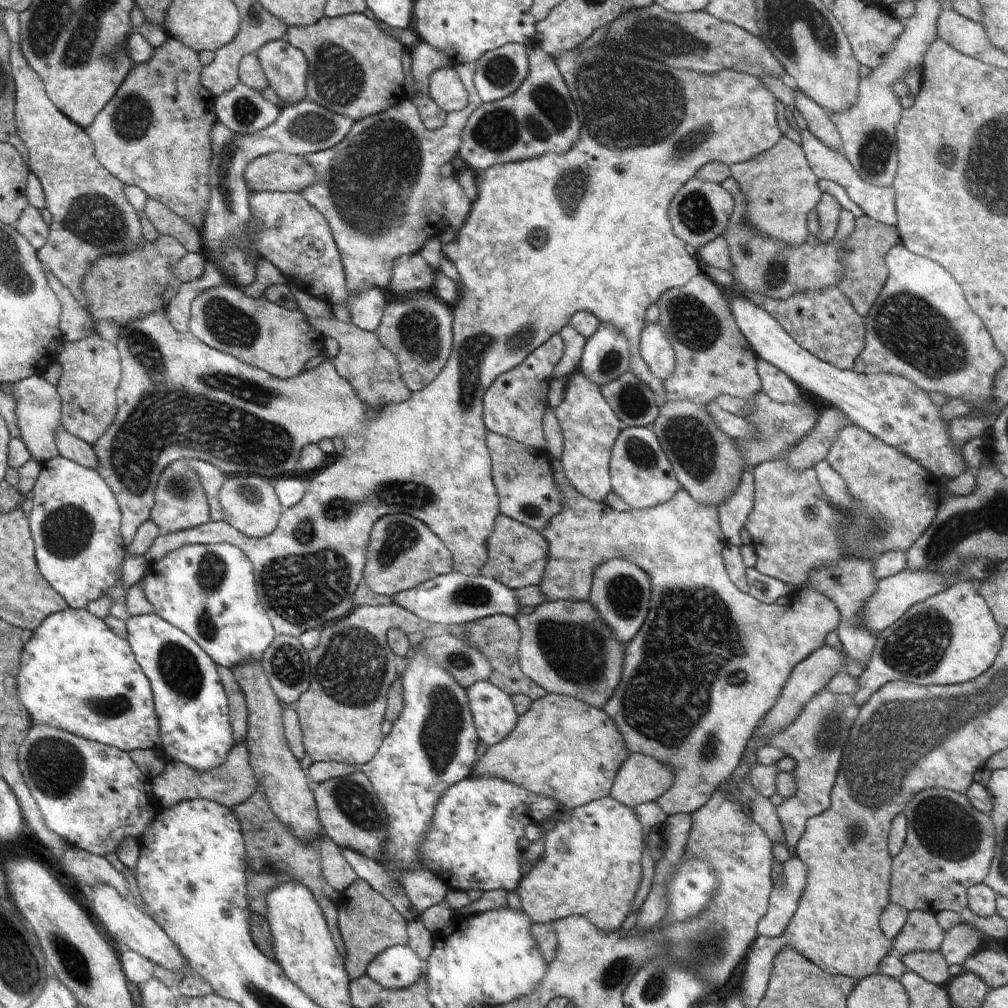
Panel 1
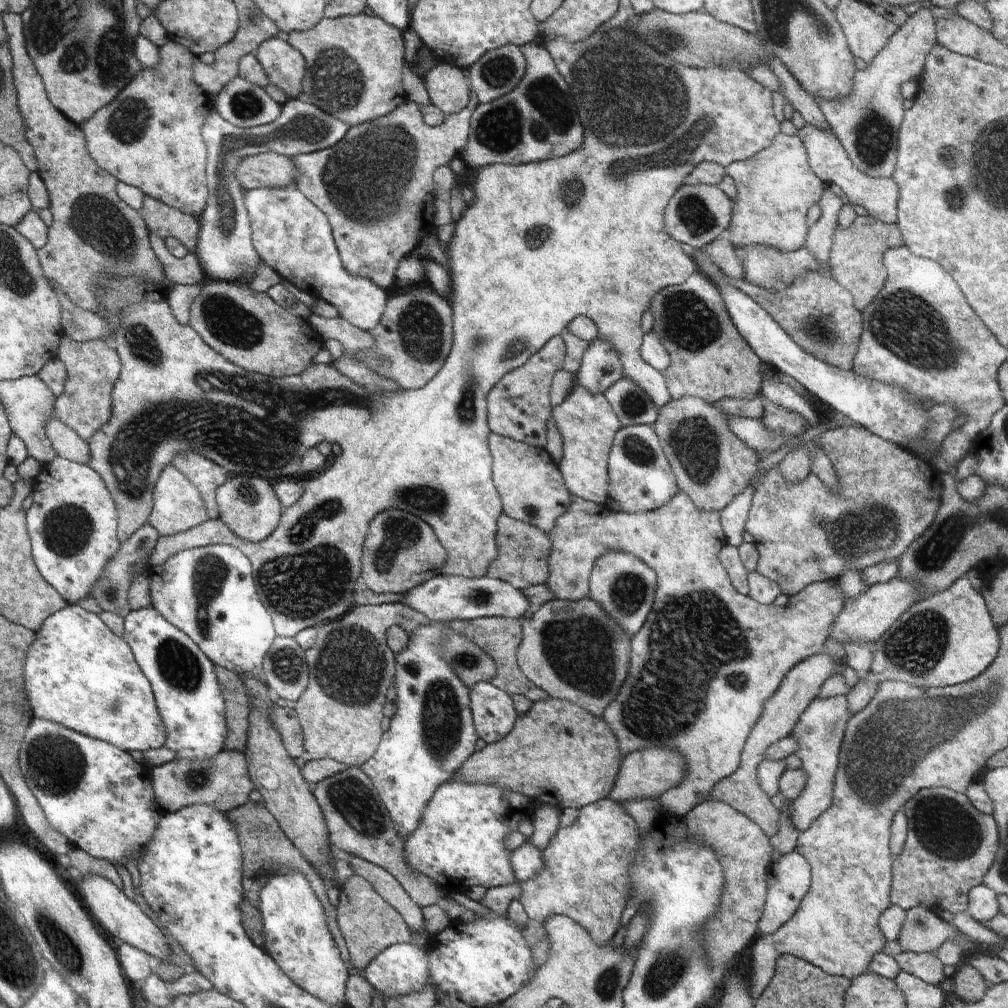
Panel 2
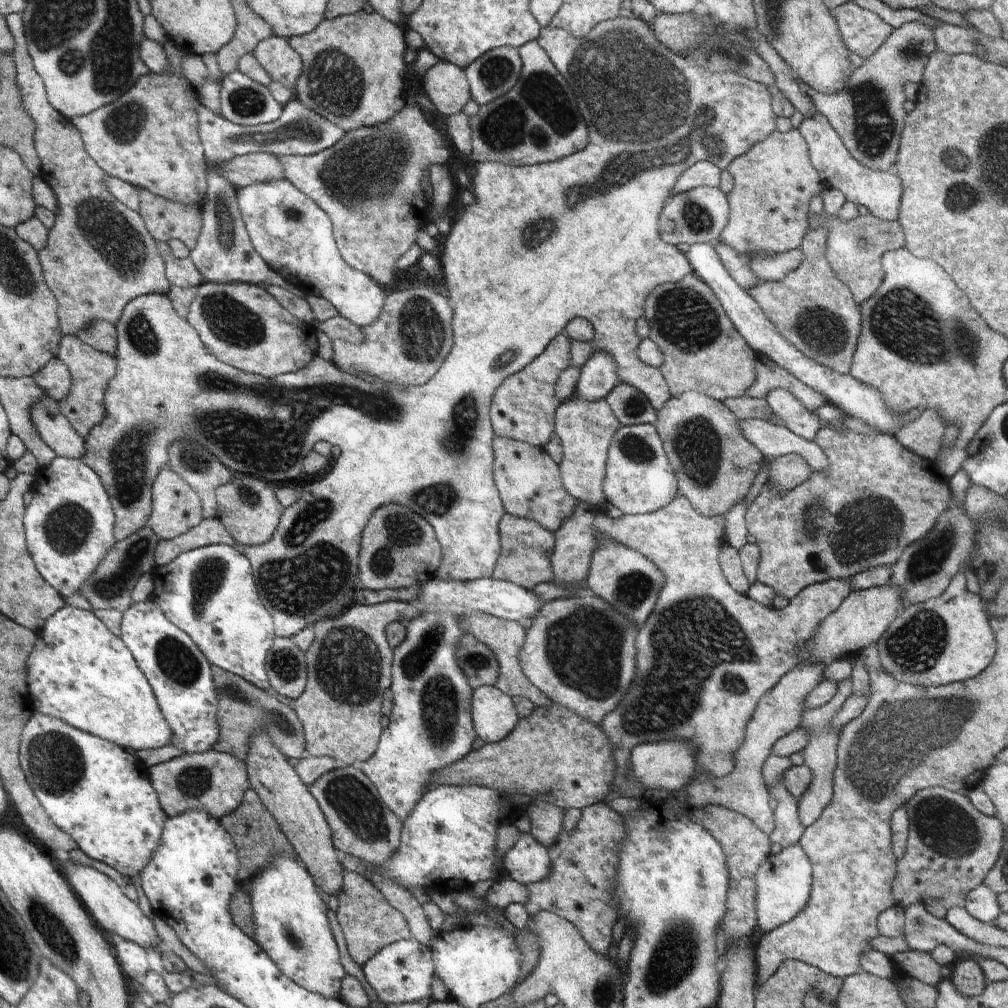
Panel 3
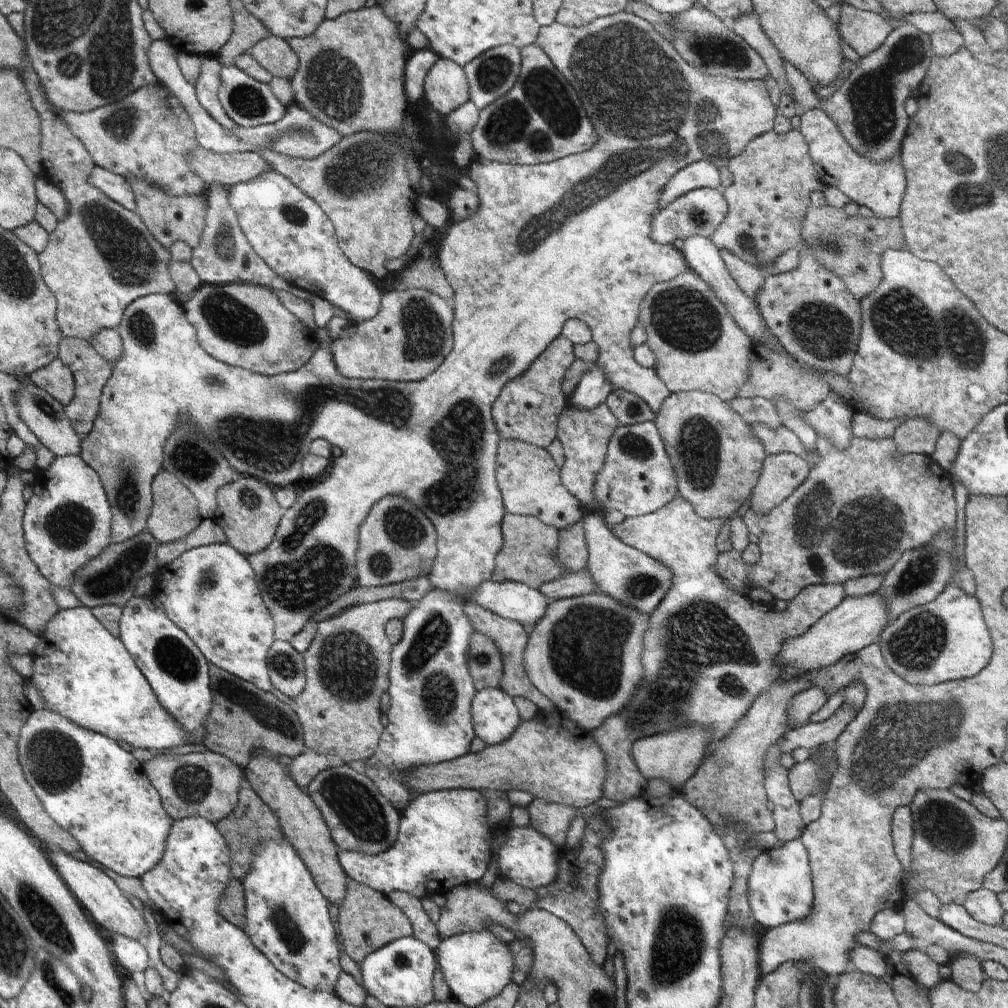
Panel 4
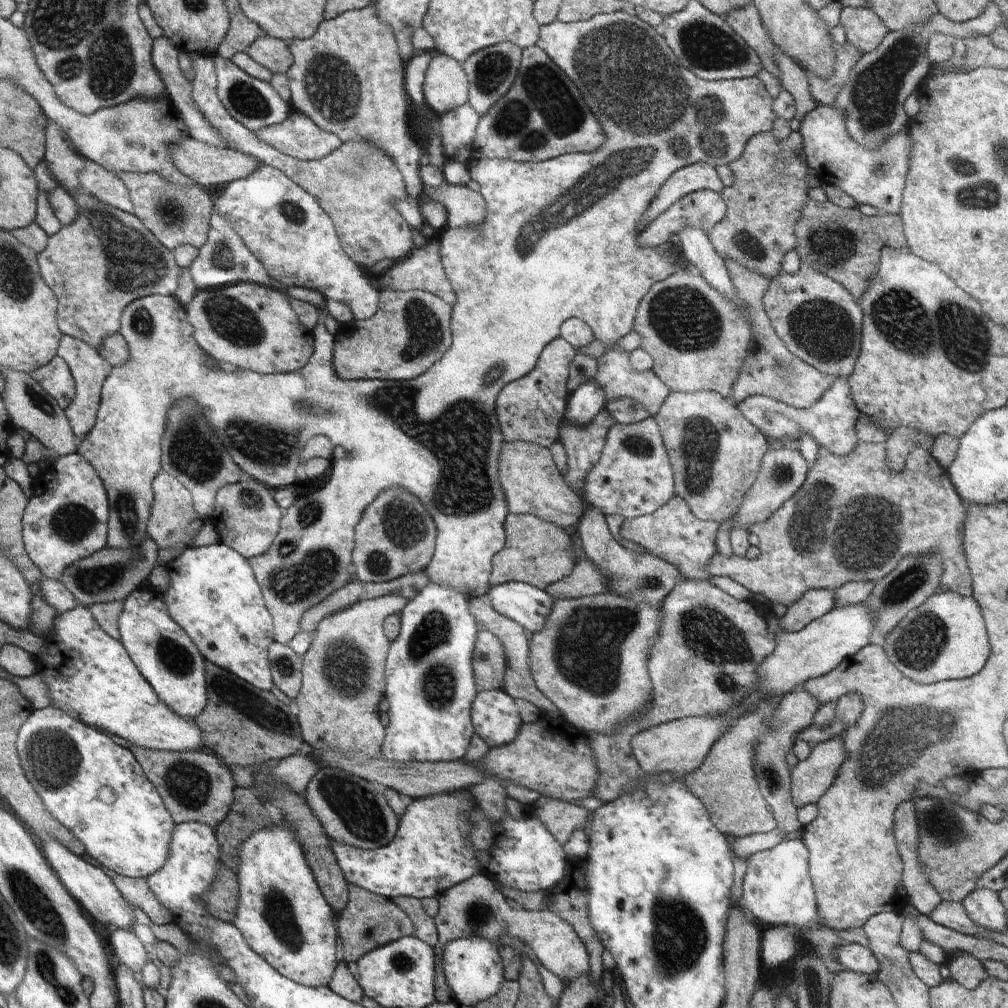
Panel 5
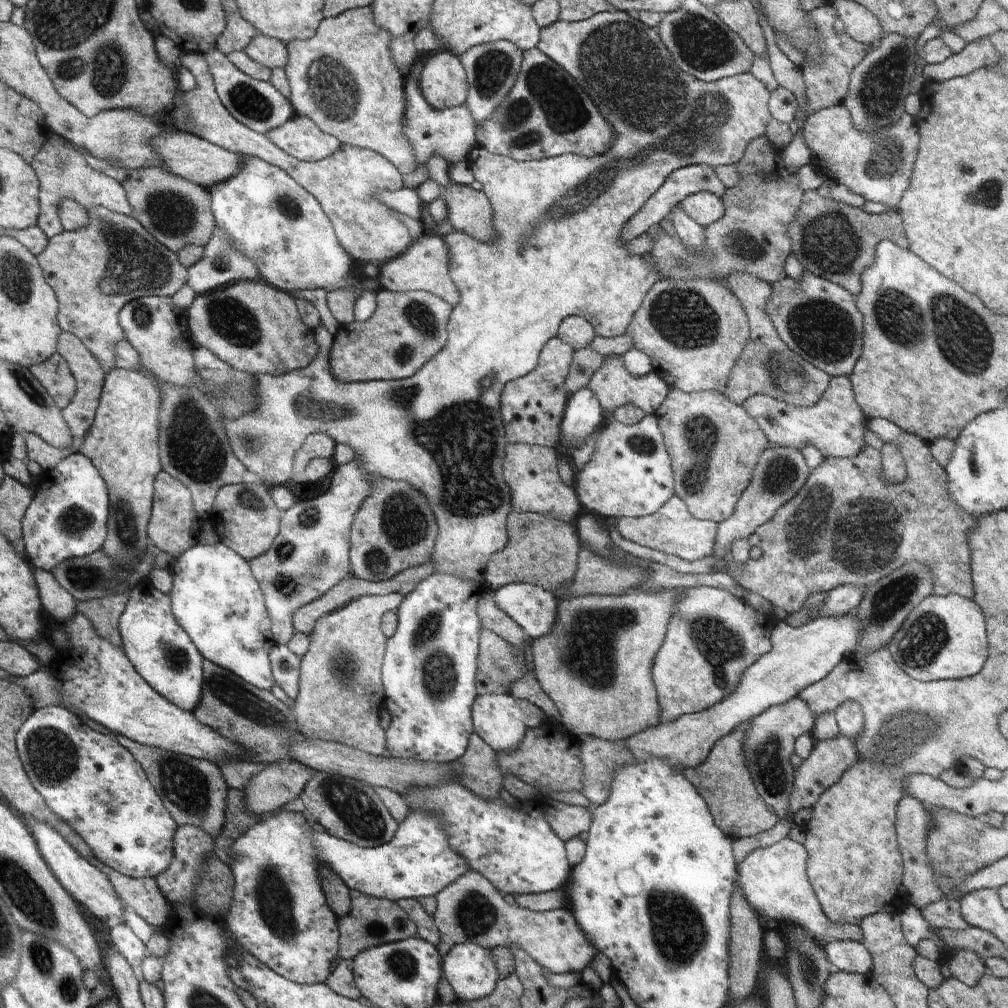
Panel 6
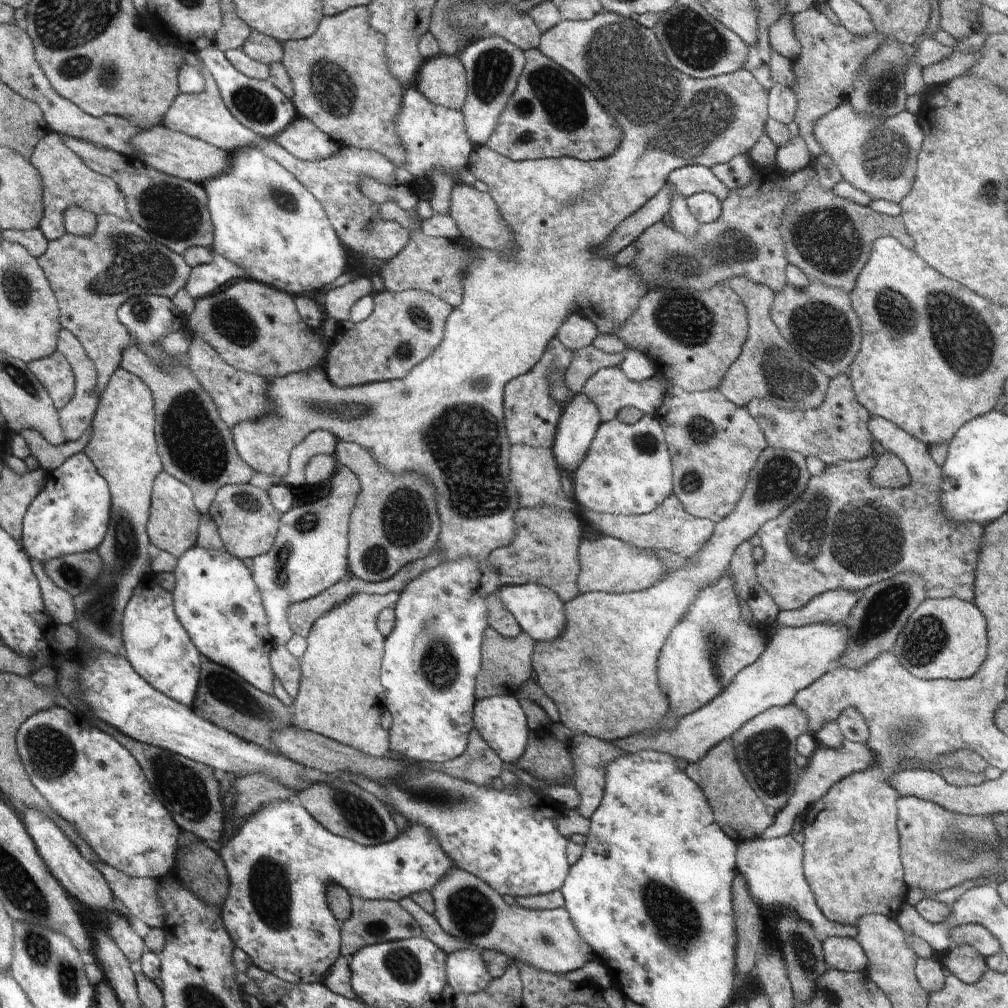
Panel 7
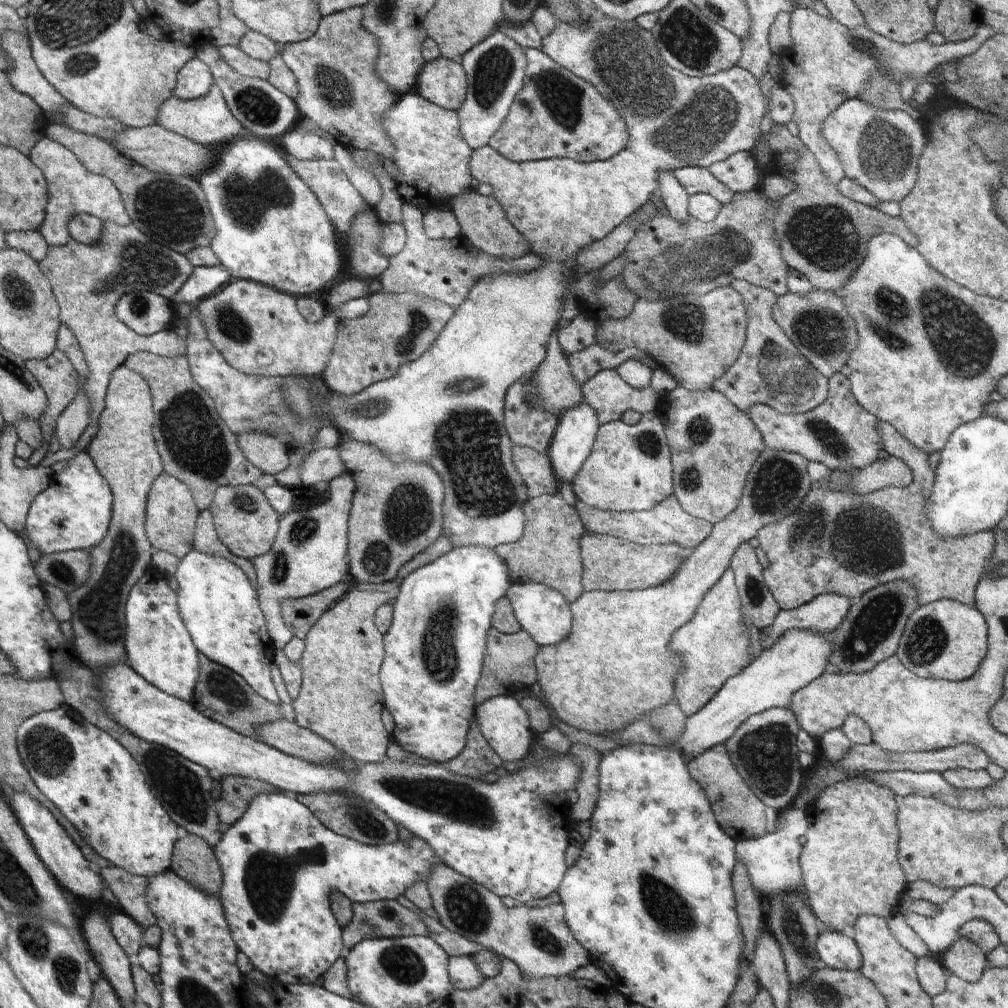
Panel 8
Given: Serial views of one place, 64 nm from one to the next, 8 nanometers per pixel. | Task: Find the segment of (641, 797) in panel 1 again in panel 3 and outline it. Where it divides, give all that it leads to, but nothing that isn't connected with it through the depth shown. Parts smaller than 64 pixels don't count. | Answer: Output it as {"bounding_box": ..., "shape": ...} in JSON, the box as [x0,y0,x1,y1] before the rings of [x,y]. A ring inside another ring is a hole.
{"bounding_box":[630,741,696,790],"shape":[[[680,741],[650,742],[643,745],[636,745],[631,750],[630,776],[648,788],[666,788],[666,790],[678,790],[690,783],[694,778],[696,750],[688,743]]]}

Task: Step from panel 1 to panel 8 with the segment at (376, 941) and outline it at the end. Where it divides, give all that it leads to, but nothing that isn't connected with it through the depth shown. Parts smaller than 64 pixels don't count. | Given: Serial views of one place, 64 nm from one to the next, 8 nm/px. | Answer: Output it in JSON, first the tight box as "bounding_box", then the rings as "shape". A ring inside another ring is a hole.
{"bounding_box":[342,899,428,951],"shape":[[[386,899],[381,901],[369,901],[367,903],[353,903],[352,920],[343,928],[342,940],[345,951],[354,948],[360,941],[366,939],[390,939],[394,937],[411,937],[422,935],[426,937],[428,929],[422,919],[405,906],[402,906],[397,900]]]}

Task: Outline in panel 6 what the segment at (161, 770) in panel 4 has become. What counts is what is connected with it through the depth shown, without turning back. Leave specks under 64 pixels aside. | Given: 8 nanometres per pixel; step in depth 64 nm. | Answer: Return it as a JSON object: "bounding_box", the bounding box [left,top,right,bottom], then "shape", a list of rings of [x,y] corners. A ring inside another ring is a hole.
{"bounding_box":[108,731,230,840],"shape":[[[114,731],[108,732],[108,734],[112,736],[112,740],[116,740],[118,744],[132,753],[134,760],[144,769],[156,794],[178,827],[180,825],[200,827],[213,840],[216,835],[219,835],[225,824],[227,790],[230,787],[222,777],[218,764],[206,759],[197,759],[176,752],[144,746],[125,736],[118,736]]]}

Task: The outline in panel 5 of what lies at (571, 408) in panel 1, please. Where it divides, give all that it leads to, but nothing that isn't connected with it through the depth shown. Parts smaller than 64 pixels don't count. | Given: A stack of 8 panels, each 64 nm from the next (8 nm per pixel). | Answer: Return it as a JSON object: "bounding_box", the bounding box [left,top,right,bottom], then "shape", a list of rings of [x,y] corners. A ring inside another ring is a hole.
{"bounding_box":[558,408,616,500],"shape":[[[606,408],[602,409],[587,425],[573,425],[566,421],[560,423],[558,434],[559,441],[563,445],[566,456],[566,467],[562,468],[562,476],[566,484],[582,499],[584,500],[584,485],[589,471],[600,460],[602,449],[605,447],[607,434],[610,427],[616,423],[612,415]]]}

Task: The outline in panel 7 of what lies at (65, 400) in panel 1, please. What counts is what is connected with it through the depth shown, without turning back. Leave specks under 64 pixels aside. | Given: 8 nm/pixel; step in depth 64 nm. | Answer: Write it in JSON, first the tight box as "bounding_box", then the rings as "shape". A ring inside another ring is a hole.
{"bounding_box":[57,329,97,441],"shape":[[[60,329],[57,336],[57,351],[66,357],[75,376],[75,393],[72,400],[58,411],[59,421],[67,441],[78,440],[84,432],[91,428],[93,416],[97,409],[97,370],[92,360],[88,358],[82,343],[69,330]]]}

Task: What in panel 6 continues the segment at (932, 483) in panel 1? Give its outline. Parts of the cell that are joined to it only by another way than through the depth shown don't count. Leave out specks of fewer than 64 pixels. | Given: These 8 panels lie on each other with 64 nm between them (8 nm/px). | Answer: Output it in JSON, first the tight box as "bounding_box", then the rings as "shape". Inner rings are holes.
{"bounding_box":[606,433,975,613],"shape":[[[906,433],[912,452],[908,452],[908,468],[914,478],[907,476],[902,482],[887,483],[881,469],[881,450],[864,445],[852,458],[823,458],[822,462],[810,471],[804,486],[796,496],[783,504],[776,514],[756,529],[760,536],[762,556],[748,559],[743,568],[736,563],[722,563],[711,556],[685,561],[674,555],[655,551],[626,540],[617,530],[616,517],[606,518],[606,527],[613,544],[624,553],[644,561],[665,564],[679,573],[708,575],[728,573],[747,591],[763,596],[773,606],[783,608],[788,613],[800,610],[802,603],[814,593],[827,593],[836,587],[854,585],[867,587],[908,561],[928,565],[933,572],[933,594],[946,596],[957,594],[967,599],[974,596],[971,577],[971,556],[967,534],[975,529],[975,520],[949,495],[948,475],[943,466],[932,456],[929,444],[920,437]]]}

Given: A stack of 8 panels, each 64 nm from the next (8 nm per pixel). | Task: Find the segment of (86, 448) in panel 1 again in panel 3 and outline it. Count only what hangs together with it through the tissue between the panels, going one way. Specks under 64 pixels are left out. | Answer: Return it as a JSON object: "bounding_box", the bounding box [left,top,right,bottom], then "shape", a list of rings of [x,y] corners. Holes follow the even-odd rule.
{"bounding_box":[31,397,86,459],"shape":[[[42,397],[31,408],[31,419],[41,439],[57,454],[67,459],[81,459],[86,452],[85,440],[60,414],[58,403]]]}

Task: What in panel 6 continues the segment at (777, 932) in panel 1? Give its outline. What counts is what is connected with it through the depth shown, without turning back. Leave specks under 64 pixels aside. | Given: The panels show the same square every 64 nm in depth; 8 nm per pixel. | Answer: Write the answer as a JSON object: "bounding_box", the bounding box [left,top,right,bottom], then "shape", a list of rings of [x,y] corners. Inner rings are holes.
{"bounding_box":[737,837,863,943],"shape":[[[788,837],[769,847],[756,849],[737,863],[741,892],[748,904],[764,918],[776,920],[782,925],[805,928],[821,943],[856,941],[863,942],[859,926],[834,924],[822,912],[816,893],[810,884],[807,869],[808,853],[800,843]]]}

